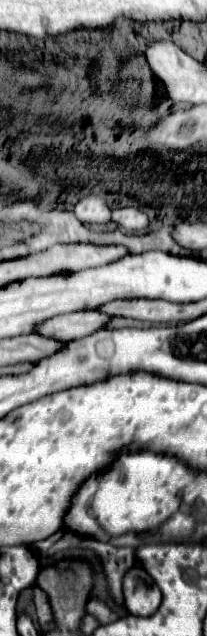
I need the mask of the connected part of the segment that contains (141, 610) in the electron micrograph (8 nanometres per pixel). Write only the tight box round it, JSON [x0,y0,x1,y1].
[124,565,162,617]

